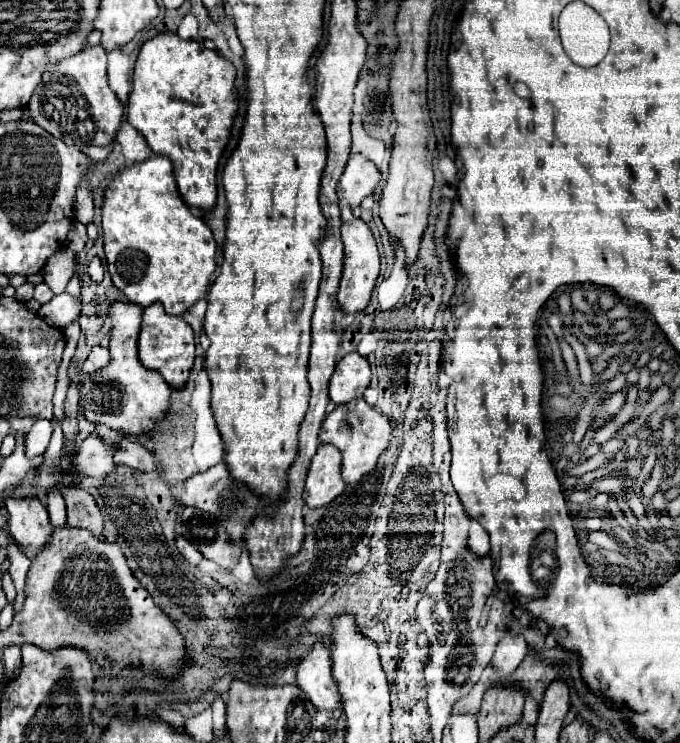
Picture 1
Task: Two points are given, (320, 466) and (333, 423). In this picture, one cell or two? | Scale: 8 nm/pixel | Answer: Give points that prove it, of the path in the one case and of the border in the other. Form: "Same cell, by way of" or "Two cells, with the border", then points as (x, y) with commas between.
Two cells, with the border (321, 443), (332, 444), (332, 446), (340, 450), (341, 475), (345, 485)

